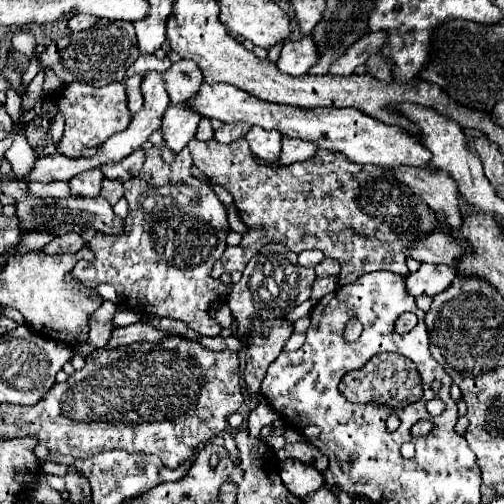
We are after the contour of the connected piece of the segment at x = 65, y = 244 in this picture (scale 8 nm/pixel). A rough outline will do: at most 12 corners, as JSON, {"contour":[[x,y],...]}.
{"contour":[[82,233],[56,237],[42,251],[78,253],[84,247]]}

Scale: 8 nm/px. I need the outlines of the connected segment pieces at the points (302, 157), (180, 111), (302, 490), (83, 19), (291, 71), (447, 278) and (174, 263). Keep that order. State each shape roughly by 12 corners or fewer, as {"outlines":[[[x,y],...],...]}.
{"outlines":[[[282,137],[280,165],[314,157],[316,145]],[[170,105],[162,121],[166,145],[180,153],[200,119],[188,105]],[[298,459],[280,467],[284,487],[304,499],[324,487],[324,475]],[[78,13],[68,19],[68,29],[82,31],[92,27],[98,19]],[[312,37],[284,43],[276,67],[304,75],[316,63]],[[422,263],[406,277],[414,297],[436,295],[452,283],[452,265]],[[158,149],[96,233],[86,287],[216,337],[226,207]]]}

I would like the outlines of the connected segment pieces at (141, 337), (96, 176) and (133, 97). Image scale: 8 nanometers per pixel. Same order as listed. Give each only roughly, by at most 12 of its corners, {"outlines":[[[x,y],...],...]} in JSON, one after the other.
{"outlines":[[[146,323],[116,327],[104,349],[156,343],[168,333]],[[100,167],[70,179],[70,195],[98,197],[104,175]],[[140,75],[124,81],[128,109],[136,115],[142,109]]]}

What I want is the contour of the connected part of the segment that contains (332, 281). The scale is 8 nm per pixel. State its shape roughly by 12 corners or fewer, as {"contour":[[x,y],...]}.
{"contour":[[340,277],[316,279],[312,301],[320,301],[338,287]]}

